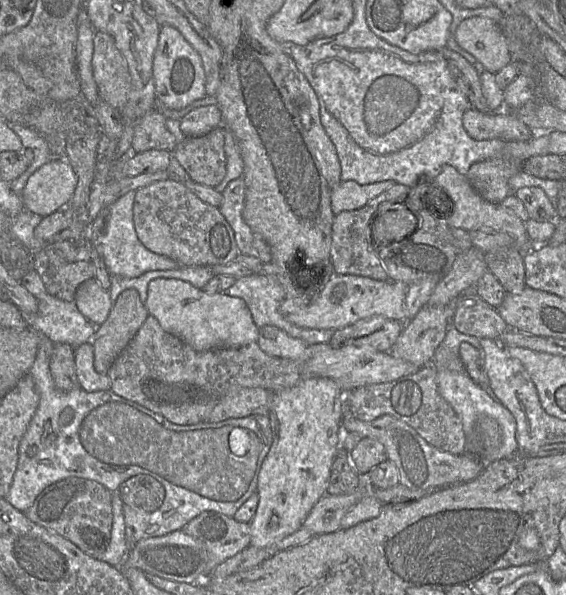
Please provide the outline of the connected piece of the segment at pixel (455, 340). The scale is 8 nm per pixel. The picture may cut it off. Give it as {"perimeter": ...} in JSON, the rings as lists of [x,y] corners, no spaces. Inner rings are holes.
{"perimeter":[[[452,326],[446,331],[445,337],[436,348],[431,365],[437,369],[465,372],[464,364],[459,357],[459,346],[462,342],[468,342],[482,353],[480,339],[459,332]]]}

